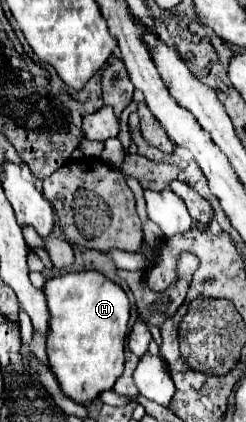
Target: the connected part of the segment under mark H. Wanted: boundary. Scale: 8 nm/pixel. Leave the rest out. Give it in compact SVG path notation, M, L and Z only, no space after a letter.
M70 272L56 278L50 278L44 284L44 294L50 312L50 334L46 338L48 364L58 380L62 392L76 402L92 402L104 390L112 390L114 382L124 372L124 342L130 320L130 302L126 292L104 278L100 272Z

